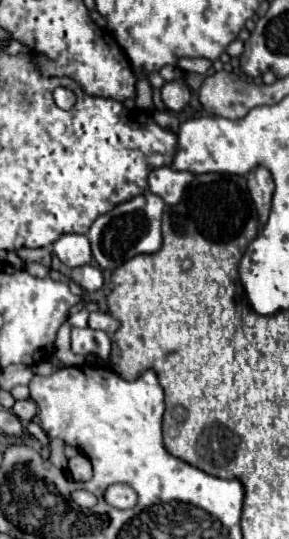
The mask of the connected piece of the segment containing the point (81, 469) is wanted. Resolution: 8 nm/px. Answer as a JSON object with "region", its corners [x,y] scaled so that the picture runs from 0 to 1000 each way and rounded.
{"region":[[[270,840],[263,848],[242,852],[235,870],[242,870],[242,878],[249,878],[249,885],[256,885],[263,892],[304,892],[304,889],[318,889],[311,852],[304,852],[298,844],[284,844],[284,840]]]}

